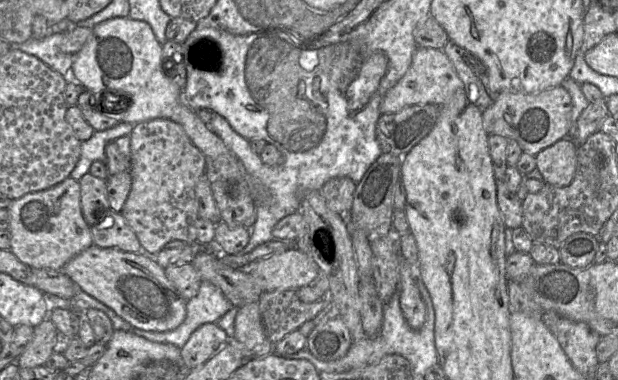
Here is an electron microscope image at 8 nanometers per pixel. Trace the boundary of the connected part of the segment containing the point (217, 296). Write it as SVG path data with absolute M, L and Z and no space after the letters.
M202 281L198 294L187 301L186 318L176 329L157 332L134 327L129 332L149 341L173 344L181 349L196 329L206 323L217 323L232 307L220 288L209 281Z

